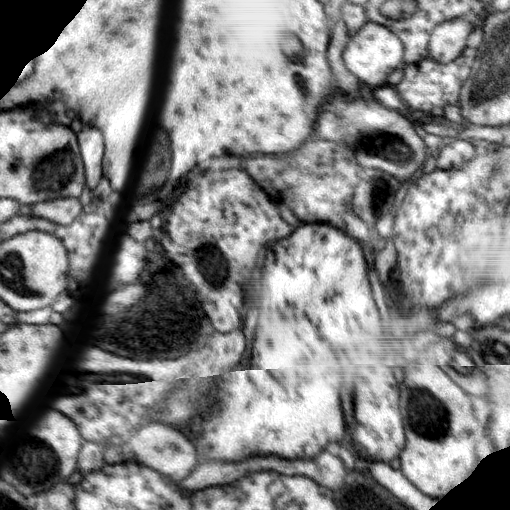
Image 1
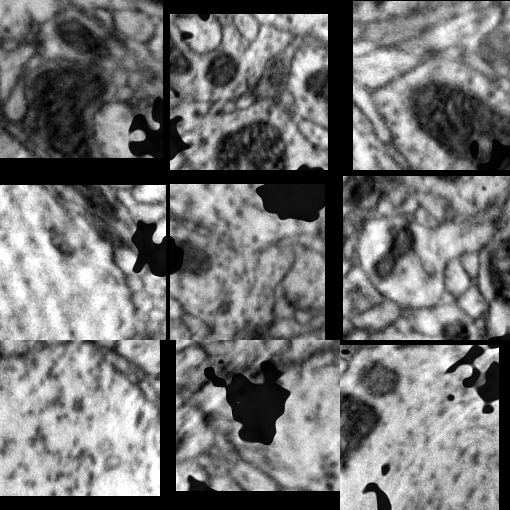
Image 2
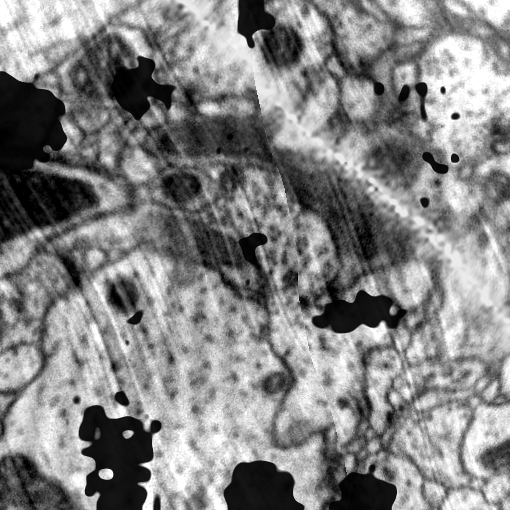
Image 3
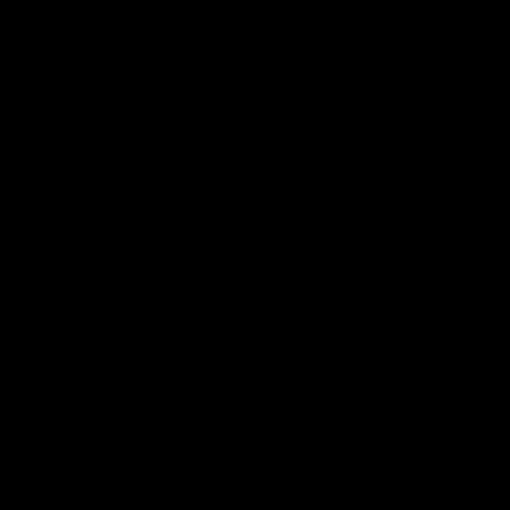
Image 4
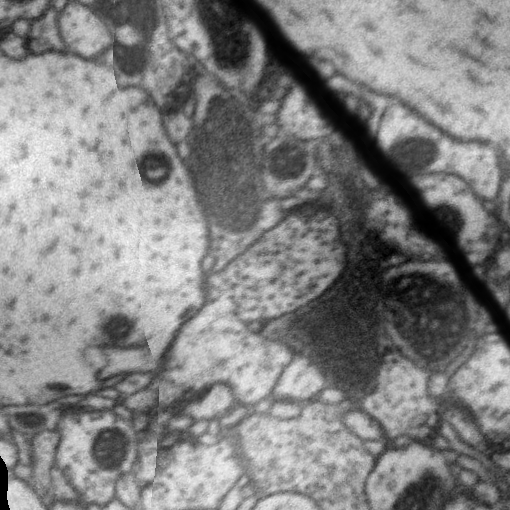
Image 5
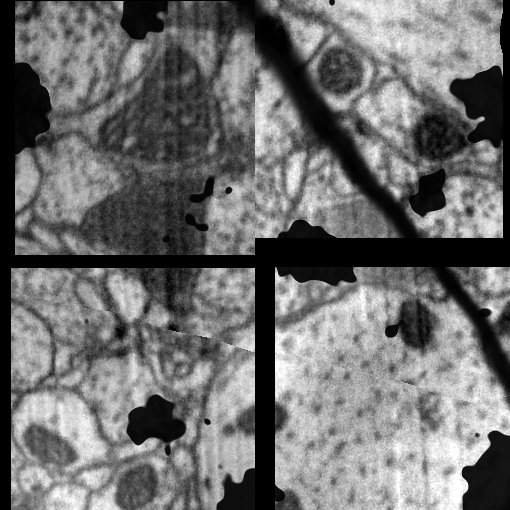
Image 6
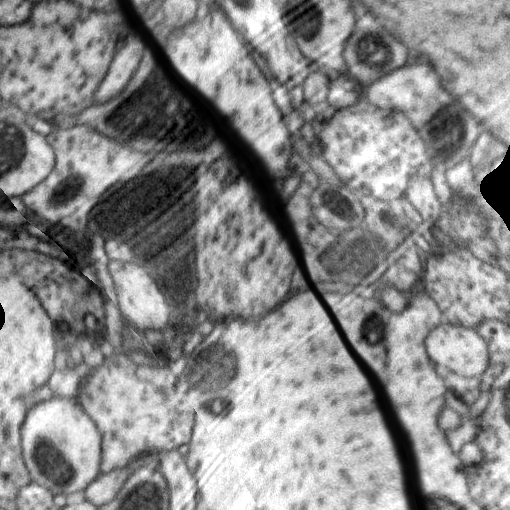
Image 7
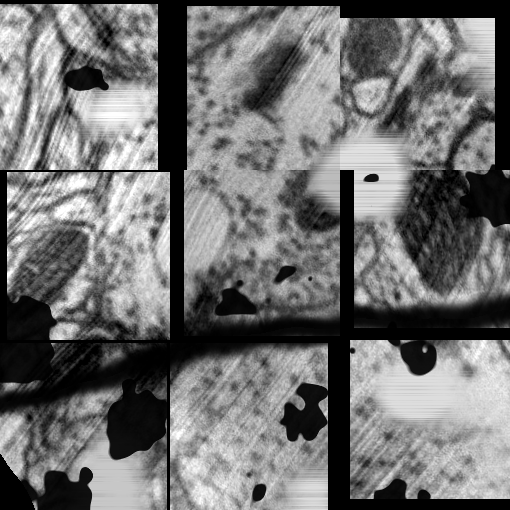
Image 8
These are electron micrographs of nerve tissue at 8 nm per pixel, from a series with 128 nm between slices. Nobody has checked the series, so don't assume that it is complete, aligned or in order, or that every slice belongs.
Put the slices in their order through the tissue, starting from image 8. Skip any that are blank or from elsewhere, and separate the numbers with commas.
8, 2, 1, 7, 6, 5, 3

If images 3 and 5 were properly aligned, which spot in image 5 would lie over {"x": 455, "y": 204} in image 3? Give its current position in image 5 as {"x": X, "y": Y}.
{"x": 385, "y": 393}

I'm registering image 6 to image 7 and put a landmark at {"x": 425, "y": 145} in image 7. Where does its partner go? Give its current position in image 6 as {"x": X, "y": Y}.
{"x": 417, "y": 141}

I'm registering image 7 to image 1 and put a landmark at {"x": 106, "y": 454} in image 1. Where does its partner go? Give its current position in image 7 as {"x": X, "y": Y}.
{"x": 65, "y": 118}

